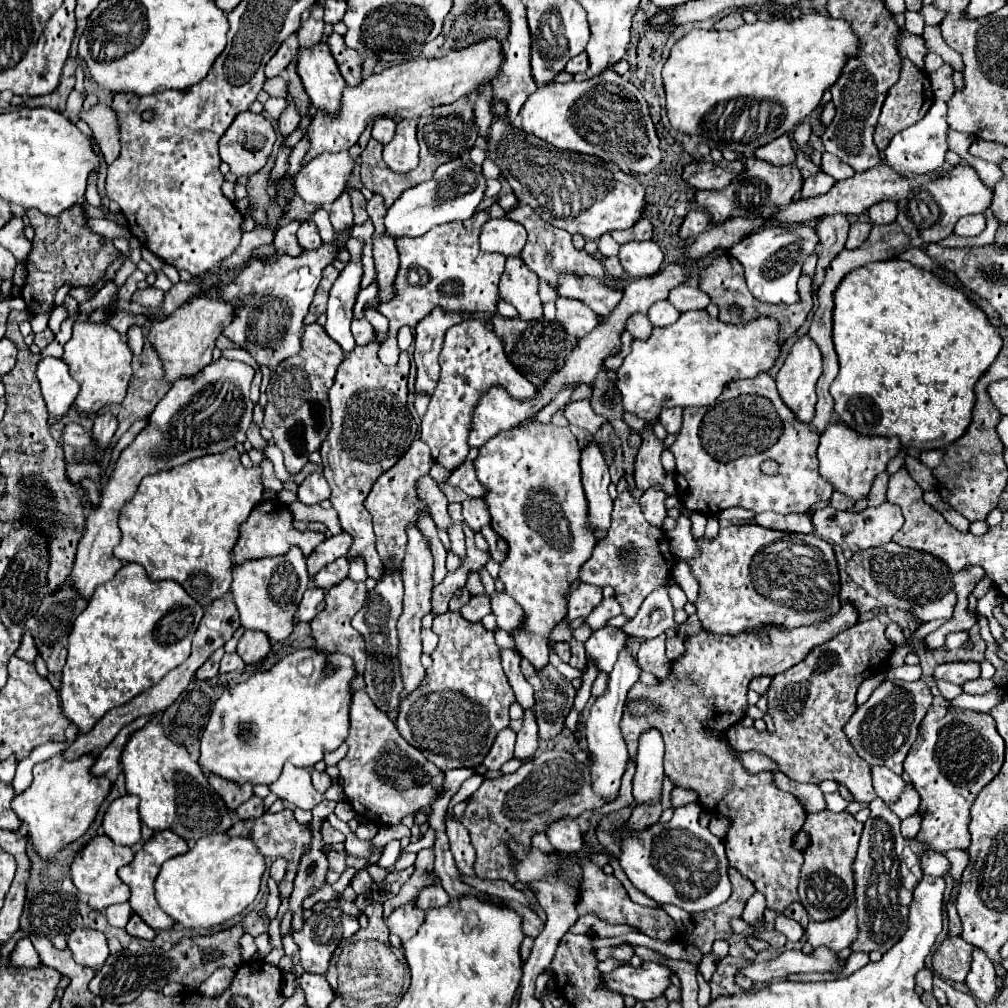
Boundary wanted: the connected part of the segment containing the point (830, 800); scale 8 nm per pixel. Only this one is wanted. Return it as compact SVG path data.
M838 792L826 794L824 798L826 798L826 804L828 804L828 808L830 808L832 812L842 812L842 810L846 810L846 806L848 806L848 802L846 802Z

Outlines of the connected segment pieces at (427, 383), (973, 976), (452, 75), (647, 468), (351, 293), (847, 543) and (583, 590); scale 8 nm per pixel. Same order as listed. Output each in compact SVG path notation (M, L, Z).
M440 306L434 308L426 320L422 320L416 326L414 336L414 362L418 366L418 378L416 378L416 392L434 392L434 384L438 382L438 354L444 342L444 334L454 324L460 324L462 320L470 320L474 314L470 312L446 312Z
M974 948L972 958L972 970L966 976L966 984L974 998L978 998L982 1004L990 1004L998 992L994 966L990 964L990 958L978 948Z
M486 38L472 46L452 50L450 54L438 60L410 60L410 62L392 66L388 70L382 70L380 74L372 74L354 88L346 86L342 92L342 104L336 116L324 110L316 110L306 130L306 138L310 140L310 150L306 152L302 166L322 152L348 150L350 146L356 144L356 140L360 138L368 122L374 118L380 118L386 114L392 118L394 116L420 118L424 112L430 112L436 106L452 104L460 96L476 92L478 86L482 86L484 82L490 82L498 74L498 68L502 62L504 58L500 56L500 42L494 38Z
M652 420L650 424L646 424L646 432L642 432L642 446L638 448L636 454L636 486L642 490L648 490L654 484L660 484L664 488L666 494L676 494L676 480L664 472L662 464L660 464L660 454L662 454L662 442L654 436L652 428L658 420Z
M350 238L346 248L352 260L340 272L338 280L334 282L330 290L324 330L342 348L344 354L350 354L352 348L356 346L352 332L350 332L350 322L352 322L352 308L360 292L360 280L362 280L362 264L360 264L362 242L358 242L356 238Z
M884 502L884 504L876 506L876 508L866 508L860 514L838 512L838 510L834 510L834 508L828 506L828 508L816 510L810 518L812 518L812 524L814 524L814 532L822 540L828 540L832 544L838 544L840 548L848 548L852 552L866 550L866 548L872 548L872 546L882 546L882 544L890 542L892 536L904 524L904 516L902 516L900 508L894 506L894 504L890 504L890 502Z
M580 582L568 594L568 614L566 618L572 622L576 618L586 618L598 604L602 602L602 588Z

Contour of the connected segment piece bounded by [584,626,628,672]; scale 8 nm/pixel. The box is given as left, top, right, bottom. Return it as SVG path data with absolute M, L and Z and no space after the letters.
M606 626L602 630L596 630L584 646L586 646L588 656L596 658L598 668L604 672L610 672L614 666L614 660L618 660L618 652L622 650L622 644L626 644L626 640L628 640L628 634L620 632L618 628Z

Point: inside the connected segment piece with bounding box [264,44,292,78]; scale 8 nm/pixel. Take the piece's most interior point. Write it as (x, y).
(283, 57)

